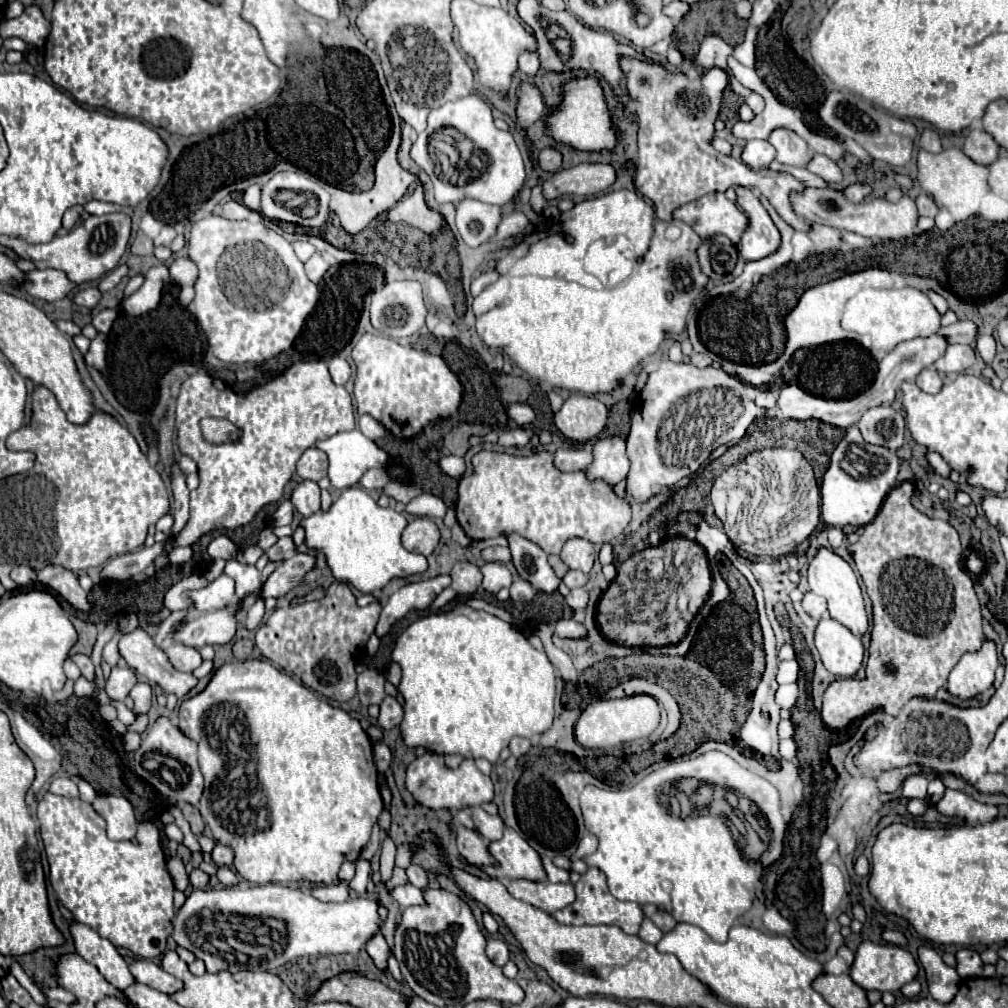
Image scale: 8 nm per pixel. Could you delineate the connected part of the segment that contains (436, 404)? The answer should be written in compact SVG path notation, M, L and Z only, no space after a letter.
M365 333L355 345L351 357L357 365L353 395L359 415L367 413L375 417L397 437L417 435L427 423L455 413L461 403L463 387L439 355L415 351L393 339Z

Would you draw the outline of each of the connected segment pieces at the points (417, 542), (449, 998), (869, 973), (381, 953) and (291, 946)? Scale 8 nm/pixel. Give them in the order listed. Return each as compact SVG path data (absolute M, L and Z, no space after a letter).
M415 517L403 531L403 547L413 553L429 555L439 543L439 529L431 519Z
M427 887L423 889L423 899L425 899L423 905L401 909L401 921L397 923L395 945L393 945L393 955L397 957L401 973L407 985L413 989L413 993L437 1007L457 1007L457 1005L463 1007L469 1001L481 1001L481 999L491 999L499 1003L519 1003L523 999L523 989L513 979L507 979L501 973L501 967L497 967L487 959L485 937L469 905L447 889Z
M863 941L857 947L855 961L849 969L851 979L863 989L897 991L917 975L913 955L897 945L879 945Z
M377 931L377 933L367 941L365 949L367 949L367 953L371 955L371 959L375 961L375 965L377 965L379 969L385 969L385 967L387 967L385 961L387 961L387 955L389 955L389 945L387 945L387 941L385 941L385 937L383 937L381 931Z
M279 883L247 885L235 889L195 889L177 911L219 911L221 915L241 915L255 919L275 919L283 923L285 933L279 951L267 959L267 967L277 969L295 957L327 955L327 953L357 953L365 941L377 931L377 903L371 899L347 899L345 903L323 903L309 891L291 889Z

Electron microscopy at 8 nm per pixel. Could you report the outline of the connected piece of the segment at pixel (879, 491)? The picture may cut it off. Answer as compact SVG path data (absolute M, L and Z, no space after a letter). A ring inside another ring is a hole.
M851 427L847 429L843 441L835 447L835 451L831 453L831 463L827 467L827 471L823 473L823 481L821 481L821 519L827 523L827 525L839 525L839 527L845 527L845 525L867 525L879 511L883 499L887 497L887 493L891 491L891 487L895 485L895 477L897 477L897 471L899 471L899 465L901 461L897 459L897 455L893 451L887 451L885 447L875 447L875 445L867 445L861 437L861 431L857 427ZM851 443L857 443L861 445L863 449L867 449L869 453L877 455L877 457L883 457L885 461L885 471L879 473L877 477L871 477L871 479L853 479L851 475L847 475L841 467L839 467L839 461L845 457L845 449L847 445Z

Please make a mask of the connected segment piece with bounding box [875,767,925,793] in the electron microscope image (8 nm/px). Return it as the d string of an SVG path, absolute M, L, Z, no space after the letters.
M923 767L889 769L889 771L885 771L883 775L877 777L877 781L875 781L875 789L877 789L877 791L883 791L883 793L891 793L891 791L895 791L895 789L903 783L905 777L909 777L909 775L917 773L917 771L925 771L925 769L923 769Z

